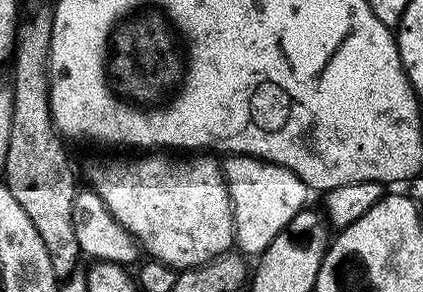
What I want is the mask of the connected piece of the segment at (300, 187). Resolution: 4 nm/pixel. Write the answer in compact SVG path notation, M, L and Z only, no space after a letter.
M225 155L222 160L222 171L224 184L228 188L228 197L232 203L232 230L234 233L234 244L245 257L259 258L278 238L278 234L294 218L294 214L305 211L304 204L310 197L310 189L304 185L302 178L282 166L278 166L269 160L259 160L256 156L230 156Z

